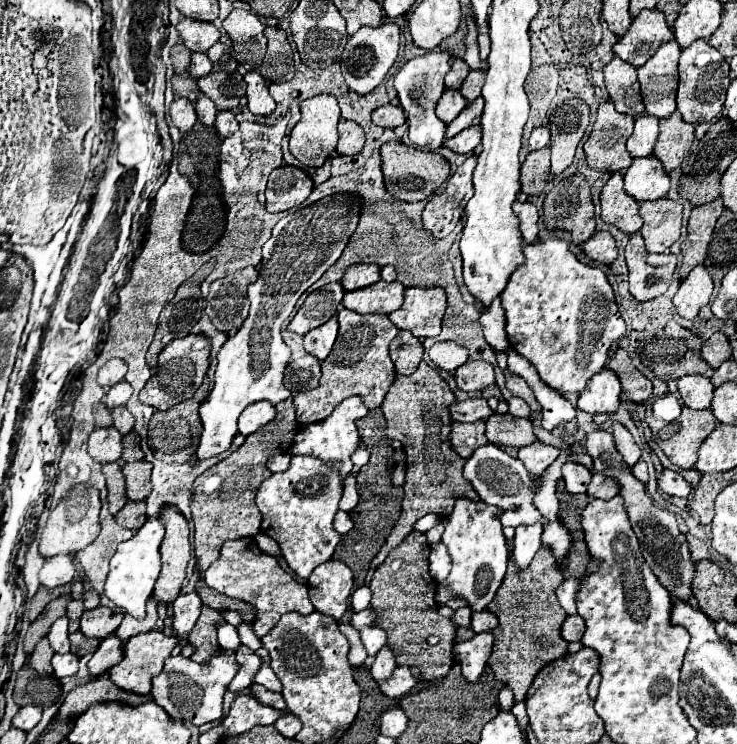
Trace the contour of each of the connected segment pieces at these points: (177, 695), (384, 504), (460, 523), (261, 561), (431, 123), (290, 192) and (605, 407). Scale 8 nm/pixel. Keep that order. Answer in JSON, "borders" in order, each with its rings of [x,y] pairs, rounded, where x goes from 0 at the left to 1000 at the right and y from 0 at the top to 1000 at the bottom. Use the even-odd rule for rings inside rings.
{"borders":[[[[300,872],[294,875],[281,891],[265,891],[259,886],[251,886],[246,880],[229,883],[221,894],[221,902],[208,913],[208,942],[218,948],[235,966],[248,966],[259,969],[262,974],[275,974],[286,969],[297,969],[303,964],[303,934],[324,902],[324,894],[319,888],[319,875]],[[229,905],[243,905],[243,907],[229,907]]],[[[503,550],[501,558],[490,566],[484,566],[487,574],[487,585],[493,598],[498,601],[498,606],[503,609],[503,617],[495,628],[490,628],[490,633],[484,636],[484,649],[487,649],[487,676],[484,681],[474,690],[476,698],[482,700],[482,708],[463,722],[463,730],[457,733],[452,751],[465,754],[482,773],[482,789],[493,786],[495,773],[503,762],[506,749],[514,743],[514,738],[520,735],[520,730],[525,727],[531,711],[536,708],[541,692],[544,692],[544,671],[547,671],[547,657],[536,655],[531,649],[531,633],[533,633],[533,601],[531,601],[531,590],[522,582],[522,574],[517,563],[517,550]]],[[[620,671],[615,690],[601,700],[604,716],[601,730],[607,733],[615,765],[607,773],[601,784],[596,784],[596,793],[592,794],[590,808],[594,813],[602,813],[609,802],[626,802],[636,810],[642,821],[655,821],[669,808],[685,767],[688,767],[688,724],[680,711],[677,700],[680,684],[661,679],[655,673],[636,673],[636,671]]],[[[343,724],[305,727],[297,743],[297,751],[292,754],[292,759],[286,759],[275,770],[275,778],[286,792],[349,816],[343,845],[351,856],[360,856],[373,843],[373,837],[384,824],[403,821],[408,827],[419,827],[422,821],[427,821],[425,810],[417,802],[417,786],[403,784],[389,767],[379,762],[376,751],[368,746],[360,746]]],[[[582,69],[579,74],[571,74],[571,77],[563,77],[563,79],[552,82],[544,90],[544,95],[536,101],[536,120],[539,120],[539,128],[541,128],[544,144],[552,155],[555,187],[566,198],[596,200],[601,195],[607,168],[593,160],[590,144],[593,144],[593,136],[596,136],[598,125],[604,122],[601,106],[604,106],[609,93],[612,93],[612,74],[607,69],[601,74],[598,74],[598,69]]],[[[395,222],[376,224],[365,235],[365,249],[360,259],[362,281],[368,286],[392,284],[408,276],[422,257],[425,257],[425,243],[411,227]]],[[[829,496],[813,499],[796,517],[796,523],[786,531],[786,550],[794,555],[824,555],[832,558],[840,547],[843,517],[837,504]]]]}

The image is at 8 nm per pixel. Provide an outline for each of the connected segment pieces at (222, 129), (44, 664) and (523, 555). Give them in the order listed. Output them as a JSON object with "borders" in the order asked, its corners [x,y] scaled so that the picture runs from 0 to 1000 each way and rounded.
{"borders":[[[[297,149],[292,171],[294,171],[294,176],[297,176],[300,184],[316,181],[324,173],[324,165],[319,160],[319,149]]],[[[58,856],[58,859],[50,864],[47,875],[39,880],[39,894],[42,894],[50,905],[69,907],[69,905],[72,905],[72,897],[69,897],[69,883],[72,883],[72,878],[75,878],[75,875],[69,872],[64,856]]],[[[726,703],[726,706],[704,706],[701,716],[696,722],[699,738],[696,738],[696,751],[699,759],[704,765],[715,762],[723,751],[723,746],[729,743],[729,738],[734,735],[734,716],[737,716],[737,706]]]]}

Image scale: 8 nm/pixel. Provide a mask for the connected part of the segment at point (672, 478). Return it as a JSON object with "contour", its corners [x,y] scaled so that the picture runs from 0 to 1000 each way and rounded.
{"contour":[[[900,633],[894,641],[894,655],[905,665],[916,665],[916,668],[927,668],[927,671],[940,663],[940,655],[916,633]]]}

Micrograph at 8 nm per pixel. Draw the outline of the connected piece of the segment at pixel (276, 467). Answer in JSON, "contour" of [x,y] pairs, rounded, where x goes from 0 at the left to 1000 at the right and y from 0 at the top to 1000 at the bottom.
{"contour":[[[392,609],[370,612],[370,614],[362,620],[362,628],[365,628],[370,636],[376,636],[376,633],[389,633],[389,630],[392,630],[392,617],[395,617]]]}

